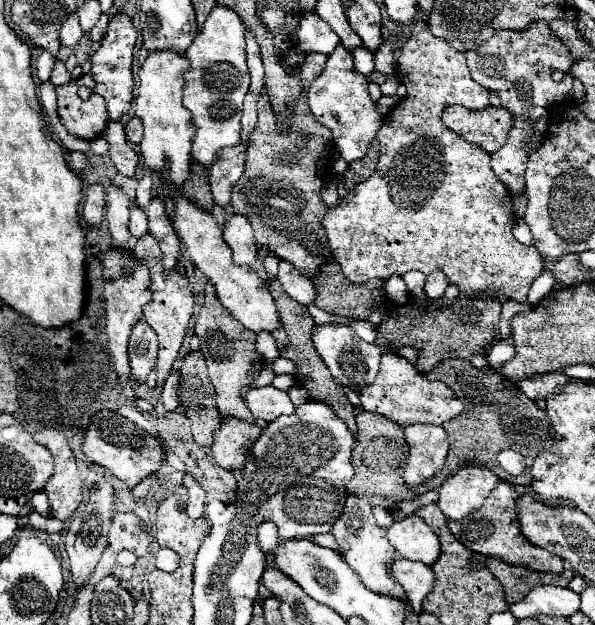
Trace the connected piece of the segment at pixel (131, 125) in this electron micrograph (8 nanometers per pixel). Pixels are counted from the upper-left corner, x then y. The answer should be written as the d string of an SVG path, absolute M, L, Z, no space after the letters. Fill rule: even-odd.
M132 116L132 118L128 118L126 120L126 138L128 138L128 142L132 142L132 144L140 144L140 140L142 140L142 120L140 118L136 118L136 116Z

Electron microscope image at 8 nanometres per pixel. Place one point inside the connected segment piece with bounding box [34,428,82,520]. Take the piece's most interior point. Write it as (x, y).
(64, 488)

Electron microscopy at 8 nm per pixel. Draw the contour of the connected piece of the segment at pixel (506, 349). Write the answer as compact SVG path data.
M512 338L500 340L500 342L490 350L490 354L488 354L488 362L490 362L490 366L496 368L496 370L500 370L502 364L508 362L508 360L512 360L512 358L514 358L514 342L512 342Z

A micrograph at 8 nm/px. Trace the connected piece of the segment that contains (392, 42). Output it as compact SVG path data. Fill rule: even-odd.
M390 38L388 42L382 42L382 46L376 50L376 70L390 76L394 74L394 48L396 48L396 38Z

